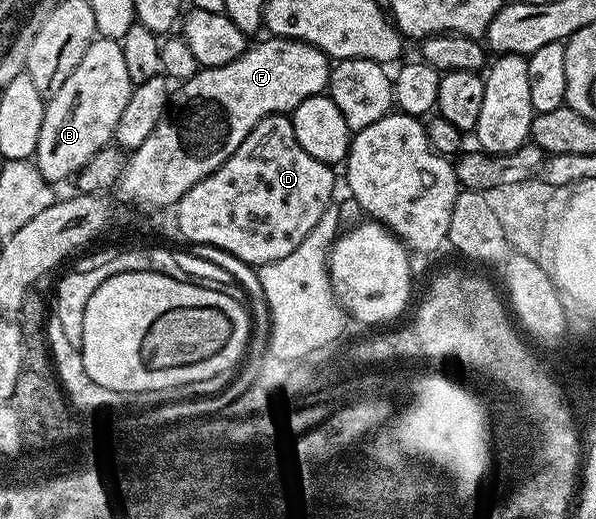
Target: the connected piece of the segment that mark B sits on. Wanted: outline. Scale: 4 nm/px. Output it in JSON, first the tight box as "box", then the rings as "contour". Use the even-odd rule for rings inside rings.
{"box":[35,38,134,184],"contour":[[[94,38],[87,52],[83,52],[83,60],[75,64],[75,72],[67,76],[59,92],[48,95],[45,104],[35,161],[48,182],[57,184],[60,178],[72,179],[95,152],[106,149],[114,141],[119,116],[123,116],[123,108],[127,108],[127,100],[131,100],[134,85],[123,60],[120,41]]]}

